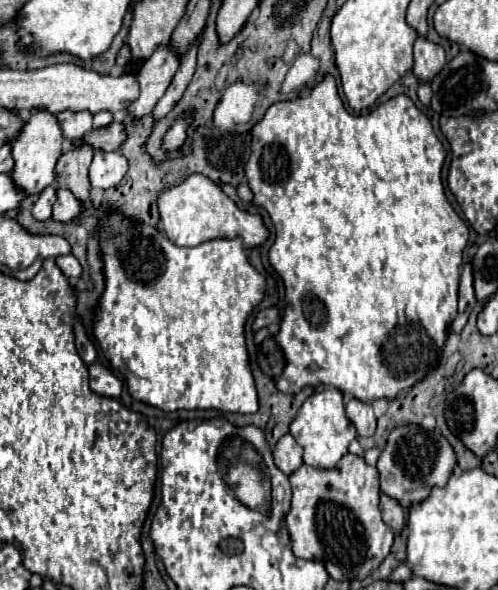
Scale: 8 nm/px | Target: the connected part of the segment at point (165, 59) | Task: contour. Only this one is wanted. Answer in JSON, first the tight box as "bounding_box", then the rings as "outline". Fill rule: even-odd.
{"bounding_box":[128,44,180,116],"outline":[[[170,44],[160,46],[140,68],[138,82],[140,82],[140,98],[128,108],[134,116],[144,116],[154,110],[156,102],[168,90],[180,62],[170,54]]]}

